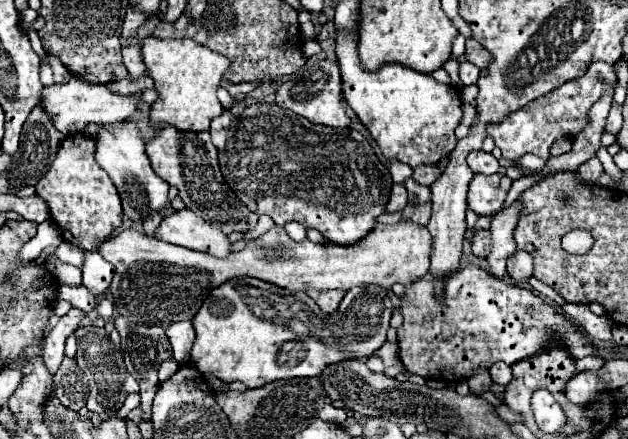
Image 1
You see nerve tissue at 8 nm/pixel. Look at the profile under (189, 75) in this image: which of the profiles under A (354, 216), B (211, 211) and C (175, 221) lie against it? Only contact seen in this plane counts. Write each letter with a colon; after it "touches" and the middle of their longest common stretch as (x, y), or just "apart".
A: touches (214, 118)
B: touches (182, 130)
C: apart

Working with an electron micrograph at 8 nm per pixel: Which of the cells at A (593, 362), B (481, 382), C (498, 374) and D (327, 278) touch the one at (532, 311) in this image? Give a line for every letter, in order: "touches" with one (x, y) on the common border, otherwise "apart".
A: touches (587, 355)
B: touches (475, 370)
C: touches (502, 361)
D: touches (417, 279)

